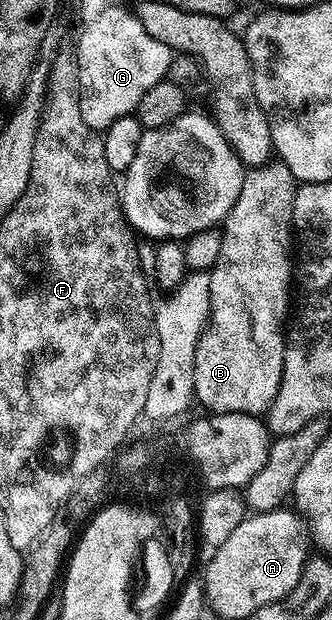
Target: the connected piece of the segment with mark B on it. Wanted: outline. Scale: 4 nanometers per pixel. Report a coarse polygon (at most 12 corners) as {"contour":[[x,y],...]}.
{"contour":[[245,172],[220,224],[194,399],[265,416],[280,389],[299,184]]}

